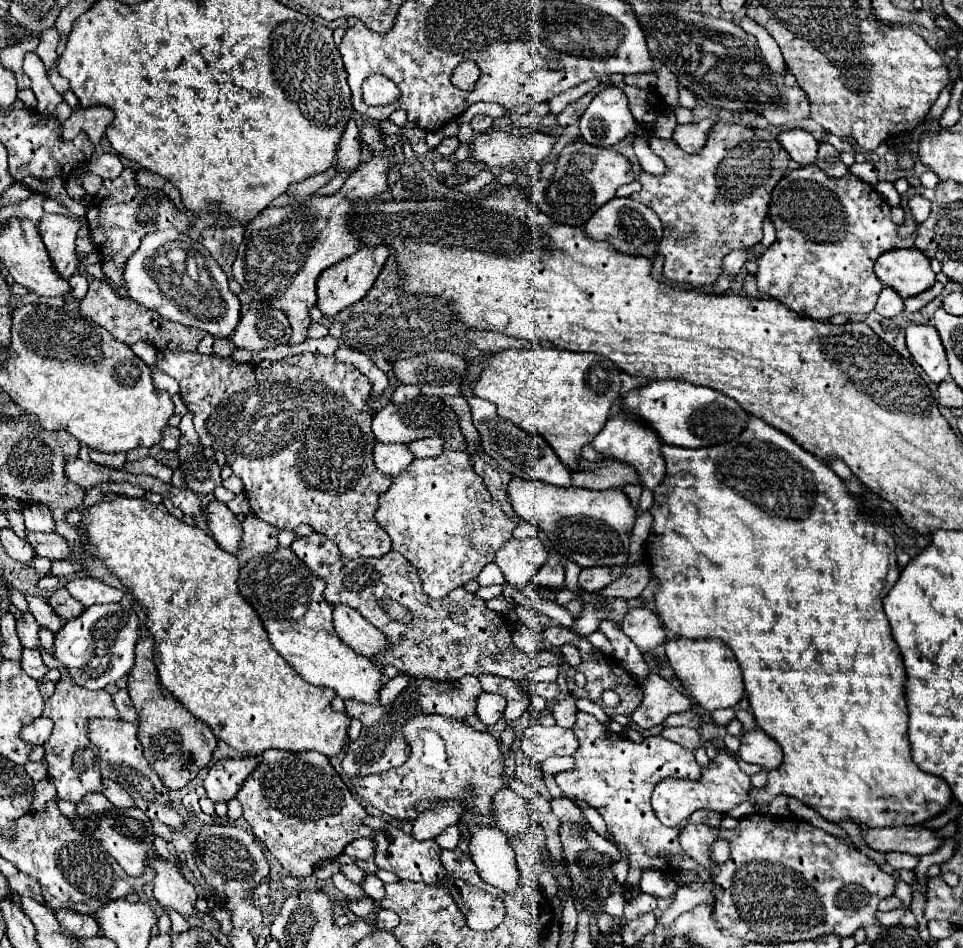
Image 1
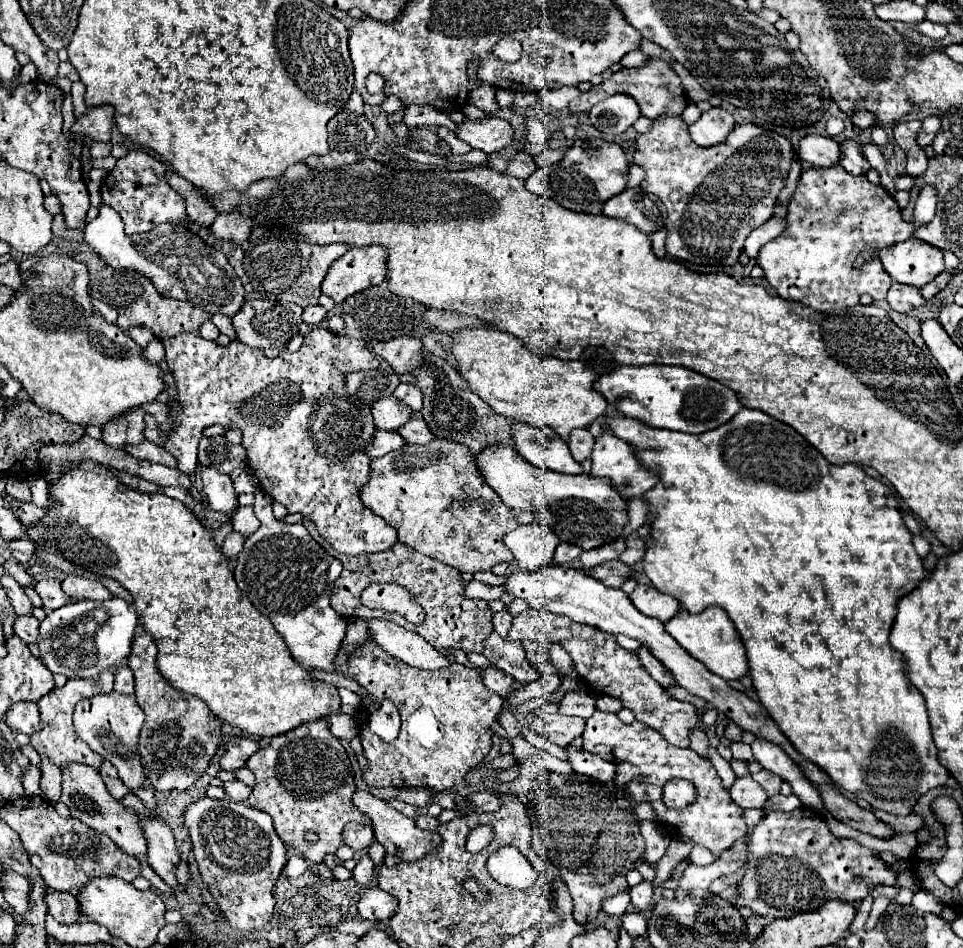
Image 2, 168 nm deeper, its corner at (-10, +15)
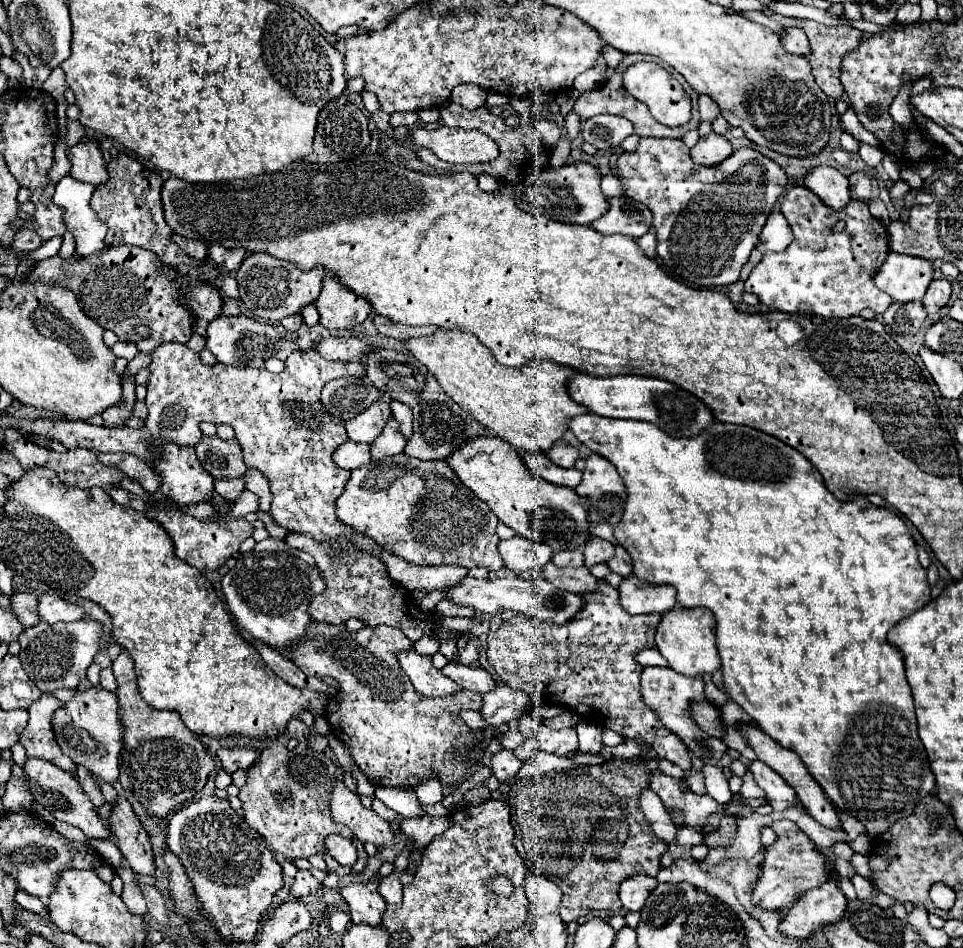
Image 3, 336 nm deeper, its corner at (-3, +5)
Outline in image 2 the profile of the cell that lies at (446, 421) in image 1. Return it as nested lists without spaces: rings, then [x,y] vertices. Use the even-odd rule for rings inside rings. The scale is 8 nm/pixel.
[[[395,396],[377,400],[371,406],[371,414],[375,418],[375,426],[381,428],[381,430],[389,430],[389,432],[397,430],[409,418],[413,418],[413,412],[401,400],[397,400]]]

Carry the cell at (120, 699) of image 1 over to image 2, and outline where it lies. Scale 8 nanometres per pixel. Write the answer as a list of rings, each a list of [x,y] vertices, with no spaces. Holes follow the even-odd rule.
[[[121,664],[115,672],[115,688],[121,694],[133,694],[133,672],[129,666]]]

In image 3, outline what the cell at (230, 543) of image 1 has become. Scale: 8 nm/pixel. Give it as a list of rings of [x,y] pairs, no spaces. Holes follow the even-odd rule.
[[[168,442],[168,446],[162,446],[160,450],[164,450],[164,458],[160,458],[160,462],[152,462],[152,466],[156,470],[160,470],[162,494],[166,498],[170,498],[176,504],[200,504],[200,502],[206,502],[216,496],[214,478],[200,466],[194,448],[190,448],[190,446],[180,448],[180,446],[172,446],[172,442]]]

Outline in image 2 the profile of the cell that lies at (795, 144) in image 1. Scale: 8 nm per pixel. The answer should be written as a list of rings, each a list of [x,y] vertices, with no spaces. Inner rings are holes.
[[[809,134],[799,142],[799,158],[809,162],[813,168],[829,168],[839,164],[841,146],[827,136]]]

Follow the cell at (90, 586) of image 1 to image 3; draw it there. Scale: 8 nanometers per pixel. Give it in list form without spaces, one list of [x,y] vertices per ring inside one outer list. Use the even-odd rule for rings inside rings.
[[[44,594],[40,598],[40,618],[46,622],[46,624],[54,624],[54,622],[74,622],[74,620],[82,620],[86,616],[84,608],[78,606],[78,604],[72,604],[72,602],[66,602],[62,600],[60,596],[54,596],[54,594]]]

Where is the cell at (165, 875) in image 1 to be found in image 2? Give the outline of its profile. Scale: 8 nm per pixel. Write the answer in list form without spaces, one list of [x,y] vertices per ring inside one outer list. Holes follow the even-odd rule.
[[[159,816],[141,818],[139,824],[141,824],[145,840],[147,840],[147,862],[149,862],[149,866],[157,872],[159,878],[163,878],[165,884],[175,886],[177,884],[175,868],[181,862],[181,856],[177,852],[175,838],[173,838],[169,824]]]

